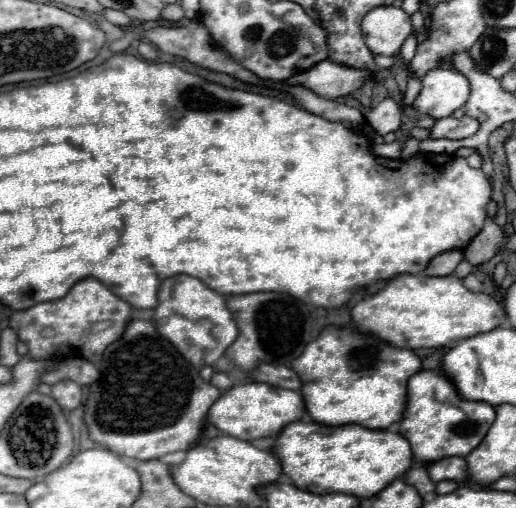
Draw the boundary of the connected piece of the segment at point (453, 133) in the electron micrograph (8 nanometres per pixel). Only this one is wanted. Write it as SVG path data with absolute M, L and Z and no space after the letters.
M448 116L448 118L440 118L434 122L434 126L430 128L430 138L434 138L434 140L438 140L438 138L462 140L462 138L472 136L476 130L478 130L478 122L474 118L462 116L462 120L460 120L460 118Z

